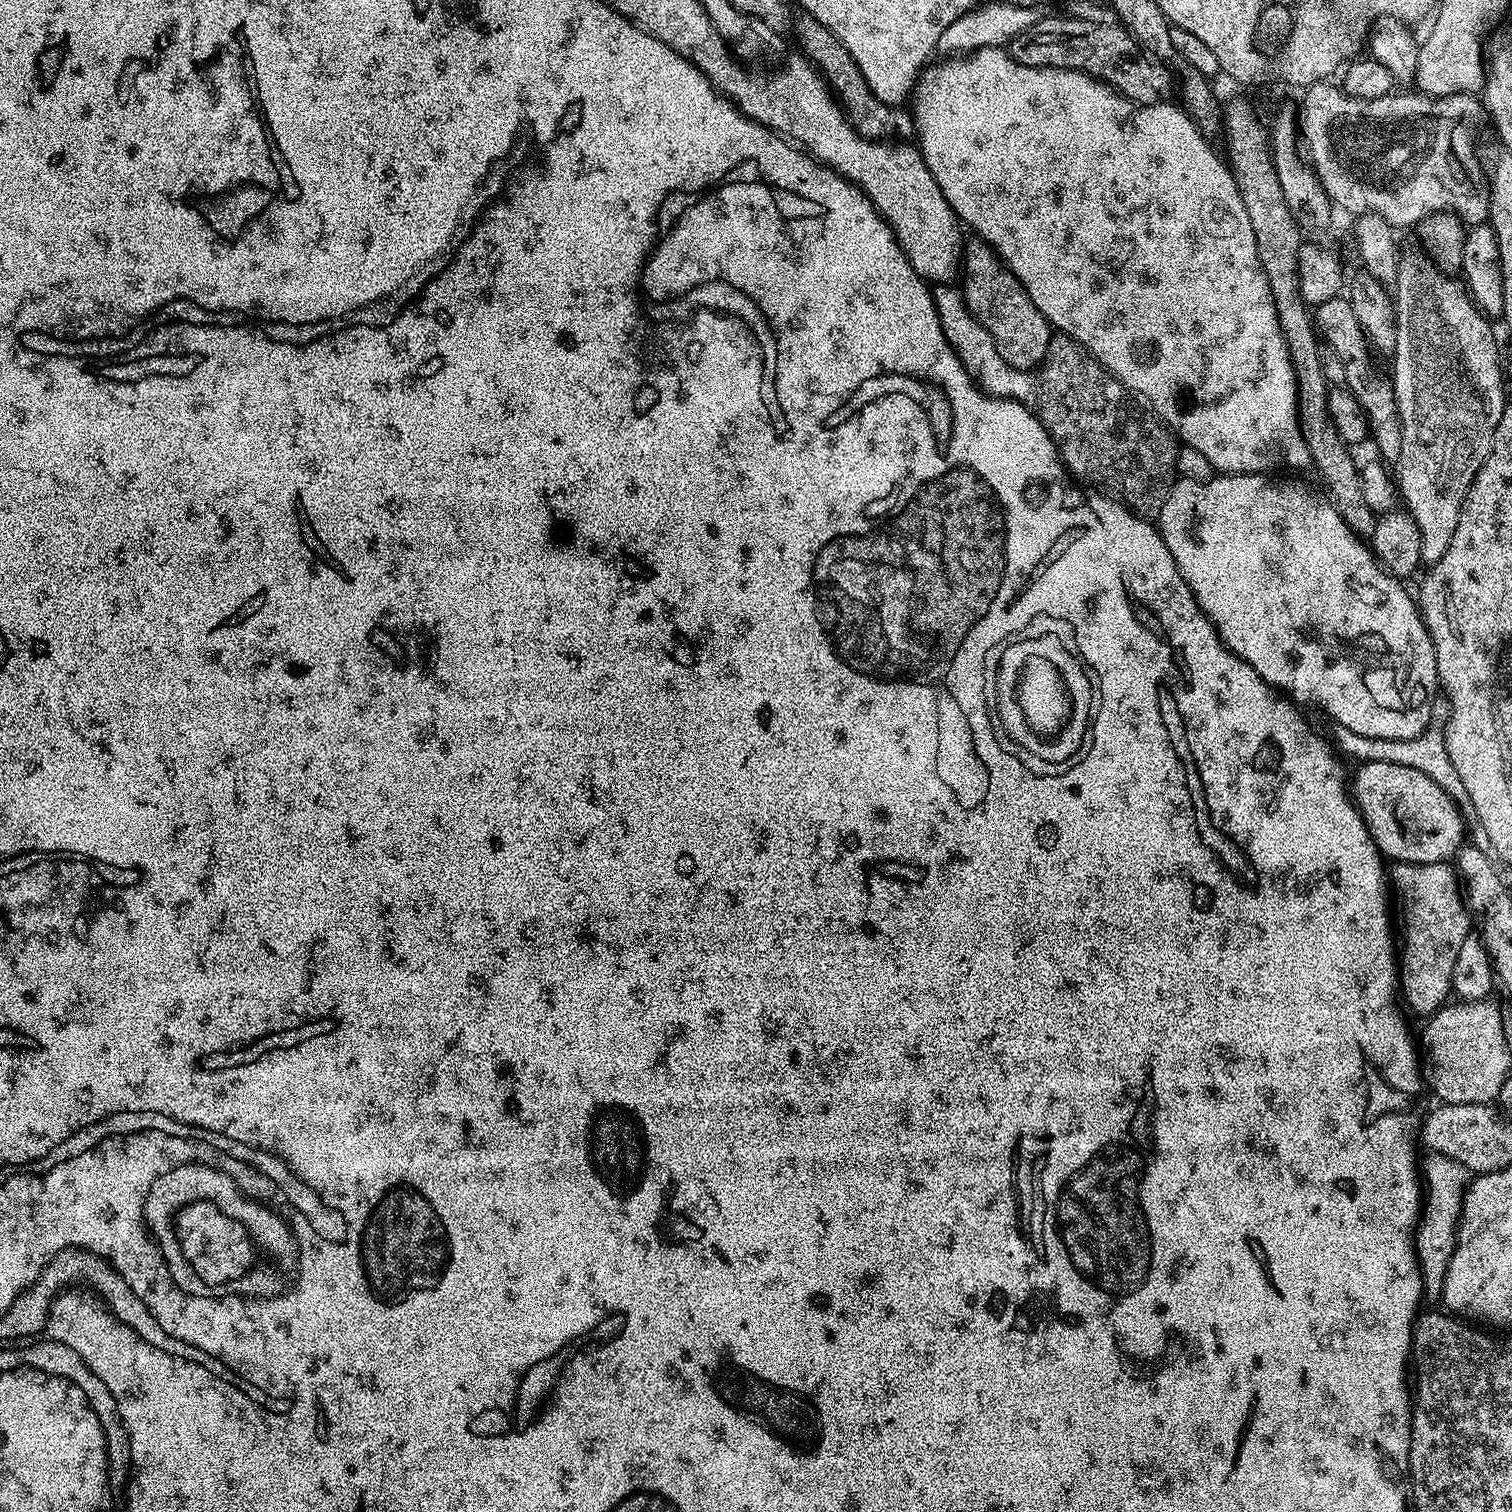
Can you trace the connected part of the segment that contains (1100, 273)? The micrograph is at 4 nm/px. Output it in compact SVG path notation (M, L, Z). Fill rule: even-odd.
M1003 47L999 48L980 48L977 52L969 52L959 58L944 58L939 61L941 64L935 62L929 63L924 71L920 73L915 87L912 89L910 97L910 105L912 104L912 120L916 123L916 136L920 139L918 143L918 151L924 157L926 166L929 167L930 174L933 175L934 182L941 187L942 194L945 195L946 202L950 204L956 212L956 216L960 222L963 222L967 227L972 227L977 237L985 240L986 243L996 251L997 256L1004 261L1004 265L1015 274L1018 282L1026 290L1026 294L1030 298L1030 302L1040 304L1040 308L1044 308L1044 312L1048 312L1048 316L1052 316L1052 320L1056 320L1056 324L1060 324L1060 328L1068 328L1068 332L1072 332L1072 336L1080 336L1080 340L1084 340L1084 344L1088 344L1094 352L1108 367L1112 368L1113 372L1119 372L1120 376L1132 385L1136 391L1141 391L1143 397L1148 401L1153 410L1158 409L1158 380L1162 380L1162 390L1166 384L1166 372L1180 372L1182 368L1174 368L1174 366L1204 366L1204 368L1184 368L1182 374L1190 374L1190 384L1194 382L1204 382L1208 378L1210 384L1218 386L1218 406L1222 406L1220 410L1228 412L1226 422L1220 424L1218 428L1212 428L1212 432L1183 432L1180 435L1181 441L1185 445L1188 444L1193 448L1191 451L1197 457L1201 456L1210 467L1216 468L1217 473L1231 474L1233 476L1241 476L1242 474L1250 474L1255 472L1257 474L1275 473L1285 466L1285 464L1304 464L1307 460L1305 455L1304 444L1301 444L1300 437L1296 436L1297 430L1300 428L1300 418L1296 411L1296 371L1292 365L1292 359L1288 353L1288 343L1280 329L1280 322L1278 314L1276 313L1276 300L1272 297L1272 290L1270 282L1266 278L1266 274L1260 265L1258 258L1258 246L1254 238L1254 226L1250 226L1250 214L1246 214L1246 206L1240 197L1240 187L1236 185L1236 177L1232 175L1231 169L1227 163L1216 154L1215 150L1211 148L1210 140L1200 132L1200 128L1188 116L1187 111L1183 107L1177 106L1175 108L1172 102L1165 102L1163 104L1141 104L1134 106L1131 100L1121 96L1120 93L1115 92L1110 85L1105 84L1103 80L1096 80L1093 76L1088 76L1085 72L1075 72L1073 68L1035 68L1030 65L1019 64L1013 58L1008 50ZM1138 342L1146 342L1151 344L1154 348L1154 356L1152 360L1138 362L1138 352L1136 350Z

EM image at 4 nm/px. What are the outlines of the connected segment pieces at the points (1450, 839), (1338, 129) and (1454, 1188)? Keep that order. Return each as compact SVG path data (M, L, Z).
M1366 760L1357 768L1360 769L1357 770L1356 777L1353 780L1351 777L1350 780L1350 795L1355 800L1356 809L1362 814L1362 818L1374 838L1374 842L1380 847L1381 856L1389 861L1402 864L1442 864L1451 861L1457 855L1466 840L1464 839L1464 816L1460 813L1461 805L1453 800L1450 794L1446 794L1446 790L1442 790L1442 786L1438 786L1438 782L1434 782L1434 778L1426 778L1426 774L1422 774L1422 770L1414 770L1414 766L1398 766L1394 762Z
M1317 82L1307 89L1304 101L1298 104L1299 115L1299 139L1302 141L1303 151L1306 153L1306 160L1311 165L1321 180L1322 186L1333 205L1341 204L1348 212L1355 214L1371 214L1381 216L1393 229L1410 229L1417 226L1432 213L1452 213L1465 226L1483 224L1489 219L1489 183L1486 179L1485 169L1480 169L1480 160L1476 157L1476 131L1480 128L1480 116L1482 120L1482 104L1473 93L1457 92L1456 94L1435 94L1425 96L1416 90L1396 90L1382 98L1370 98L1359 100L1357 96L1349 96L1343 87L1336 88L1332 82Z
M1435 1154L1427 1157L1429 1160L1422 1164L1422 1211L1416 1225L1414 1243L1416 1245L1416 1258L1420 1261L1420 1275L1424 1278L1424 1290L1430 1297L1439 1297L1444 1291L1444 1279L1450 1258L1456 1249L1456 1229L1460 1227L1460 1215L1464 1205L1464 1196L1468 1192L1470 1173L1462 1162L1456 1162L1454 1158L1437 1156Z

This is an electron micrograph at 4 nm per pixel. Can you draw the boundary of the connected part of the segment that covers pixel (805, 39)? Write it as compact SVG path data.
M801 11L799 15L800 17L797 20L795 17L794 20L794 32L796 28L796 40L800 43L801 48L799 51L816 65L820 75L827 80L828 86L839 100L845 116L852 123L852 129L867 140L887 141L891 137L888 135L896 128L896 116L892 113L895 111L878 98L874 98L870 86L866 86L866 78L862 78L862 70L858 70L858 62L854 62L854 58L850 58L850 50L846 50L846 46L842 46L842 42L838 42L838 38L834 38L834 34L830 34L830 30L826 30L826 26L822 26L822 22L818 22L810 13Z

